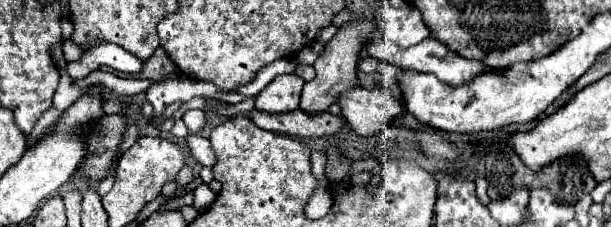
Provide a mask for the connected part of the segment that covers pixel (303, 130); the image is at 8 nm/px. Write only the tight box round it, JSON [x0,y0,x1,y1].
[250,109,344,137]

